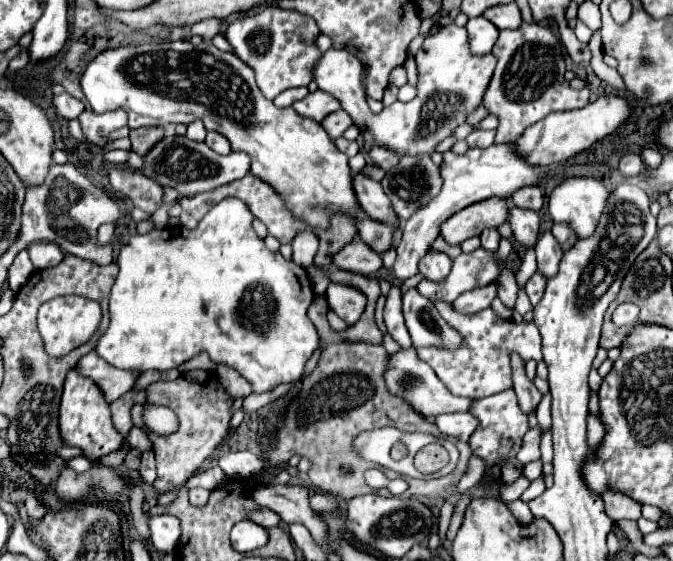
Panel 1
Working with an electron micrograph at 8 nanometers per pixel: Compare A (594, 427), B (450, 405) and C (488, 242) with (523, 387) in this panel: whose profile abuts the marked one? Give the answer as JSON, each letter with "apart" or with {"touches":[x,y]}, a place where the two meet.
{"A":"apart","B":"apart","C":"apart"}

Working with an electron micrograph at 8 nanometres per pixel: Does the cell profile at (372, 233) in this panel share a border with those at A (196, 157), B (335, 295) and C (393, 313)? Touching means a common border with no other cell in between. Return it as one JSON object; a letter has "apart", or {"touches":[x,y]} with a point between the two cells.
{"A":"apart","B":"apart","C":"apart"}

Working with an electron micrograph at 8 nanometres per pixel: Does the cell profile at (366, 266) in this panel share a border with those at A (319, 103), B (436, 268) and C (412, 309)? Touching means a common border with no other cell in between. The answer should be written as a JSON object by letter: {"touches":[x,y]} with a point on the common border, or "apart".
{"A":"apart","B":"apart","C":"apart"}

